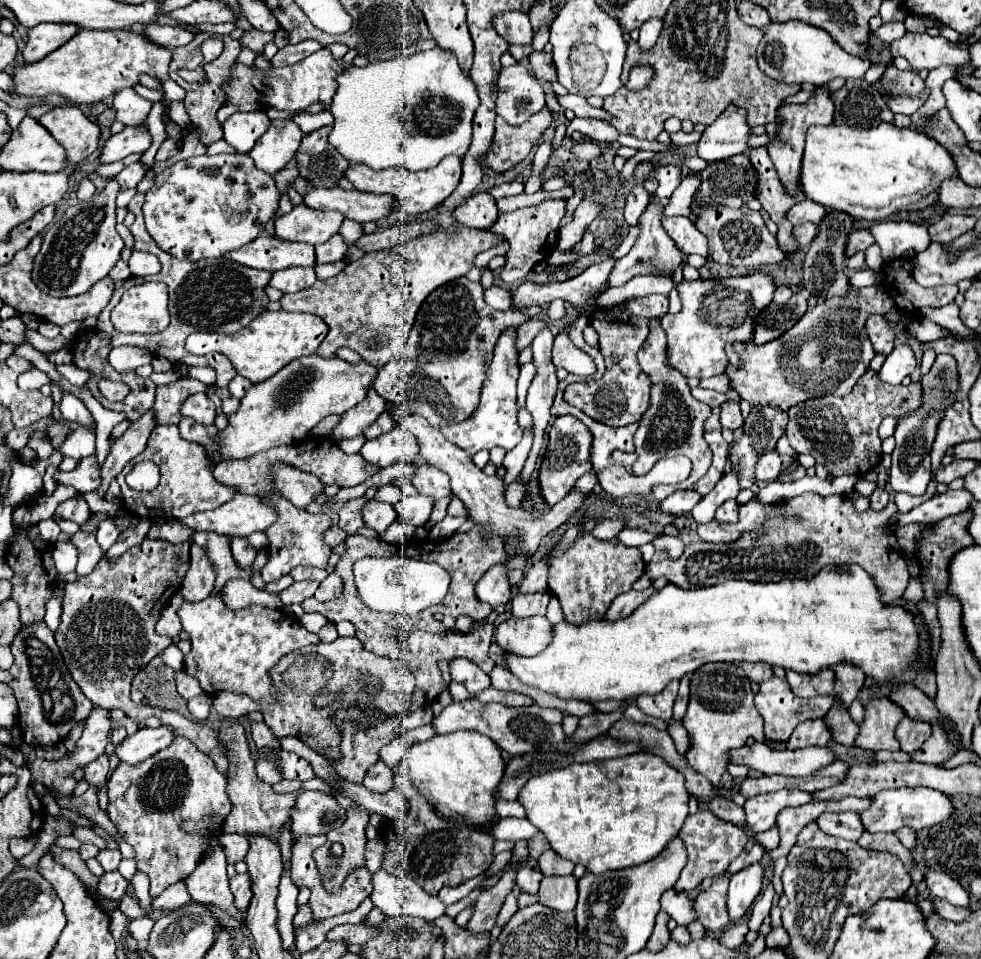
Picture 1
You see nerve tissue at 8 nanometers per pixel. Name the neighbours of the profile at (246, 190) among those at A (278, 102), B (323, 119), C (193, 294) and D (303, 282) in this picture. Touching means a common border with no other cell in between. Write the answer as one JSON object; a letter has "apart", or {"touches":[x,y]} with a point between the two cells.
{"A":"apart","B":"apart","C":{"touches":[163,249]},"D":"apart"}

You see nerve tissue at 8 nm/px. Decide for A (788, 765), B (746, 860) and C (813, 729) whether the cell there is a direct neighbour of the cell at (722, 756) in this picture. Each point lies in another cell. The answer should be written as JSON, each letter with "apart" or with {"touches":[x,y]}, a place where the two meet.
{"A":{"touches":[735,749]},"B":"apart","C":"apart"}

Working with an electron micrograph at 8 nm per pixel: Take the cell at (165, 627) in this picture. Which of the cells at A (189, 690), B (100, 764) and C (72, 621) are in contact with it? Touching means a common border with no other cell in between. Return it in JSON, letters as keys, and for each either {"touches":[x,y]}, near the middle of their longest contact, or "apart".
{"A":"apart","B":"apart","C":{"touches":[159,618]}}

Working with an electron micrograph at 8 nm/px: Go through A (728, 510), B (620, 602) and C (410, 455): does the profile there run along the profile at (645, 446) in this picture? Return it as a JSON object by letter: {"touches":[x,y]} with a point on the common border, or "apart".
{"A":"apart","B":"apart","C":"apart"}

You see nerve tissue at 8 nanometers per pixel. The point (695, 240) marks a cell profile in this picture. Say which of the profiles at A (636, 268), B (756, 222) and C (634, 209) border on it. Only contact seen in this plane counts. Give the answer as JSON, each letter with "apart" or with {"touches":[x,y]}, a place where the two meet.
{"A":{"touches":[670,236]},"B":{"touches":[704,235]},"C":"apart"}

